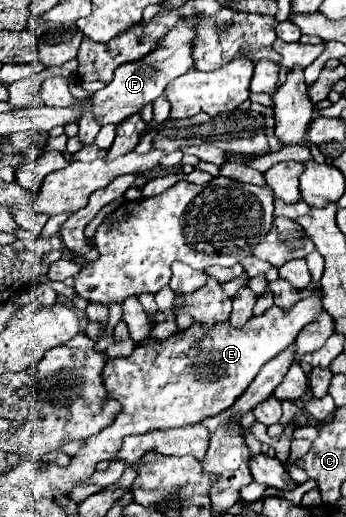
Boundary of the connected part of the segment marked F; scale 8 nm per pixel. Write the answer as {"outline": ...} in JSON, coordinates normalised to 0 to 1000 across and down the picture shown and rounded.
{"outline":[[[572,31],[526,35],[520,43],[509,43],[509,50],[491,62],[480,62],[480,70],[468,70],[462,85],[428,108],[335,132],[324,159],[306,170],[272,178],[266,186],[266,217],[289,244],[347,240],[358,228],[405,217],[428,197],[445,197],[474,182],[474,170],[486,166],[491,155],[561,132],[555,85],[566,77],[566,46],[572,46]]]}

